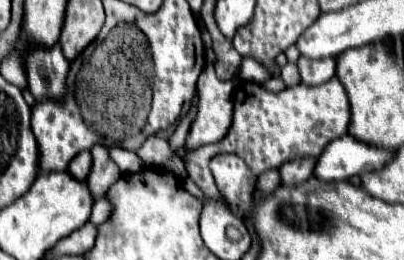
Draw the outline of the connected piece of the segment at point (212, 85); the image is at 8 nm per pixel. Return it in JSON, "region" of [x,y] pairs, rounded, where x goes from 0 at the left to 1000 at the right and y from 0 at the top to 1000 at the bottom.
{"region":[[[515,246],[490,308],[490,431],[455,546],[455,577],[495,569],[540,546],[559,523],[574,477],[574,346],[584,308],[540,308],[530,254]]]}

